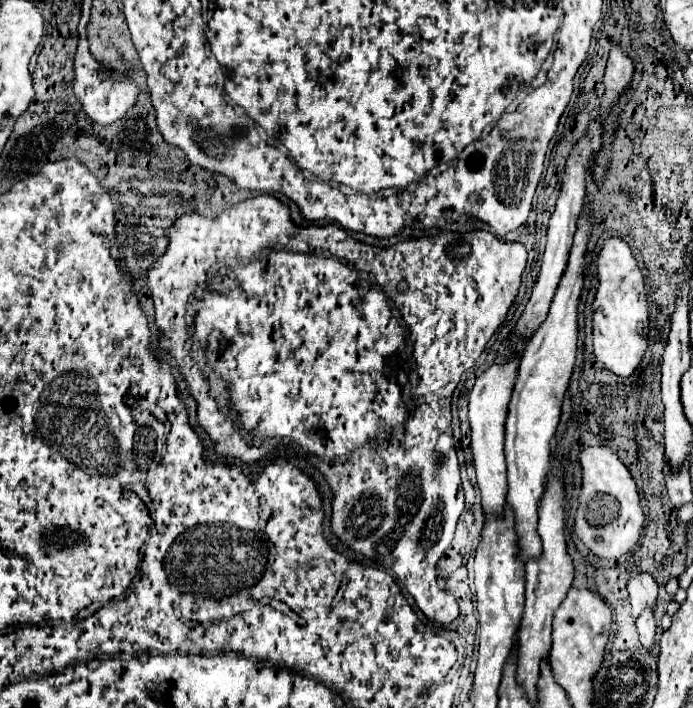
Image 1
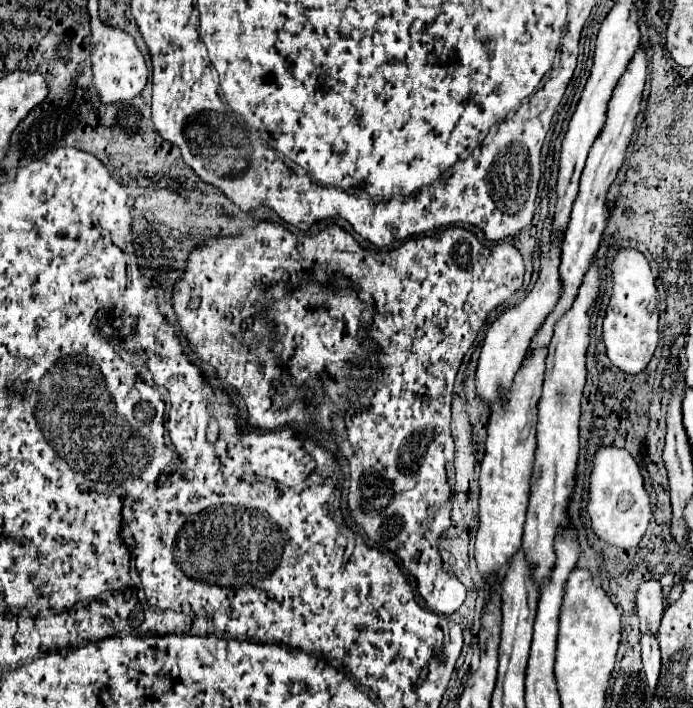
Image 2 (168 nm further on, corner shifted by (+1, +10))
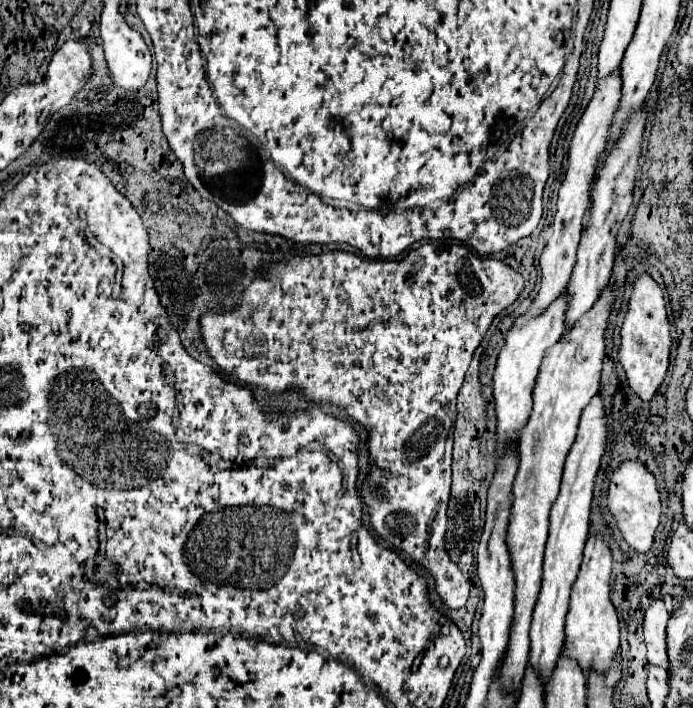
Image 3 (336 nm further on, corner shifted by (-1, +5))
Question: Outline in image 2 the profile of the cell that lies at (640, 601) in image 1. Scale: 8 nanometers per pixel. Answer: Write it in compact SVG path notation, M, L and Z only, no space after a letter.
M659 580L643 582L637 592L637 608L639 608L639 620L641 620L641 632L657 636L659 622L665 610L663 602L663 590Z

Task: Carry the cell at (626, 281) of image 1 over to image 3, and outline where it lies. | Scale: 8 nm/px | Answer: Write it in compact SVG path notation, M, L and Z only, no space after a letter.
M639 273L633 283L633 291L631 291L627 313L621 327L619 363L627 373L629 387L643 401L649 401L655 395L657 387L663 383L669 367L669 349L671 349L671 335L669 335L663 291L649 273Z

